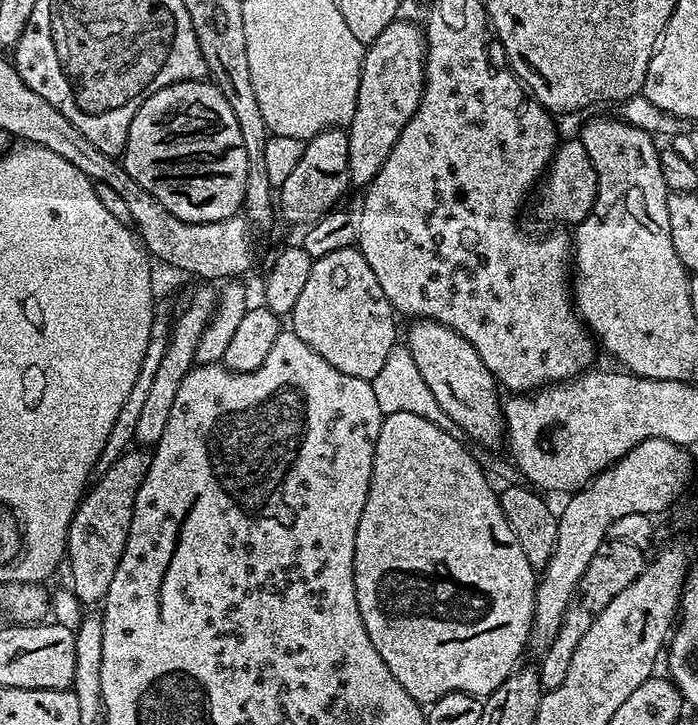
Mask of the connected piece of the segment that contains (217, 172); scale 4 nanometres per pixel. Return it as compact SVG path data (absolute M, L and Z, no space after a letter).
M207 79L183 80L150 94L128 127L122 163L126 174L142 186L174 218L187 224L222 222L243 209L246 194L247 156L234 111L215 84Z

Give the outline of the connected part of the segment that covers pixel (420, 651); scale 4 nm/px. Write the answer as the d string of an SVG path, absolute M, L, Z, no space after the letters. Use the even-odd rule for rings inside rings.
M417 414L385 415L378 430L370 490L366 494L366 506L358 522L354 542L354 590L366 634L370 634L374 650L382 654L382 662L386 662L390 674L398 678L402 690L406 690L406 694L410 694L410 698L417 700L421 706L430 706L438 698L451 692L470 692L473 696L487 698L507 676L512 675L517 667L516 659L523 654L524 647L530 644L530 637L534 632L532 615L536 613L537 569L532 568L530 562L526 562L526 554L522 554L522 546L518 546L518 538L514 538L514 530L510 530L506 514L502 514L497 489L492 489L492 484L484 477L479 462L463 446L461 441L455 440L445 430L440 430L433 422L428 422Z

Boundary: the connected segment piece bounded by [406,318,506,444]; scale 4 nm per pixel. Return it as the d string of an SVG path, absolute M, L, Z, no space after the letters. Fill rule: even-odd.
M416 318L409 324L412 325L408 328L407 348L438 405L450 416L450 420L461 428L468 440L477 440L480 444L496 444L499 440L501 443L506 436L502 396L499 396L501 393L498 391L496 380L492 376L492 372L486 370L486 362L482 362L478 350L474 350L474 346L470 346L470 342L466 342L466 338L462 338L462 334L450 330L450 326L437 320Z

